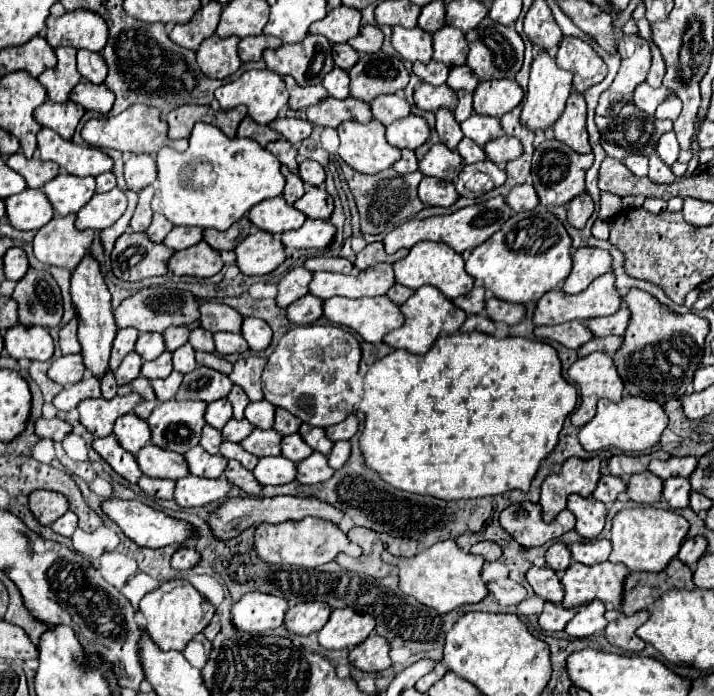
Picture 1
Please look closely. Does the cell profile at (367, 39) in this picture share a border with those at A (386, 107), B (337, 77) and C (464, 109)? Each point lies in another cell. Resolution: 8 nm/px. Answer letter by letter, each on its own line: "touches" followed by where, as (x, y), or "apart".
A: apart
B: apart
C: apart

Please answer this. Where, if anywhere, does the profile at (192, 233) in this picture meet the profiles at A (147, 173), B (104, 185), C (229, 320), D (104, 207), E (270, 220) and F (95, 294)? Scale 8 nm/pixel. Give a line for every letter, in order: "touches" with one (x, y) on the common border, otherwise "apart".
A: apart
B: apart
C: apart
D: apart
E: apart
F: apart

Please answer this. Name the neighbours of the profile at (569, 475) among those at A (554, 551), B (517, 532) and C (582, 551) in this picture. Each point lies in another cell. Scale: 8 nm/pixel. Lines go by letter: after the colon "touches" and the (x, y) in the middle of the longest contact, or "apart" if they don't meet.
A: apart
B: touches (542, 516)
C: apart

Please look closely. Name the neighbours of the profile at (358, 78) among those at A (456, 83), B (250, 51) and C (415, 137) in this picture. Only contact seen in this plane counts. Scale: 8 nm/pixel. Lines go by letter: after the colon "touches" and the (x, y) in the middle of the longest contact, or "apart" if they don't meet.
A: apart
B: apart
C: apart

